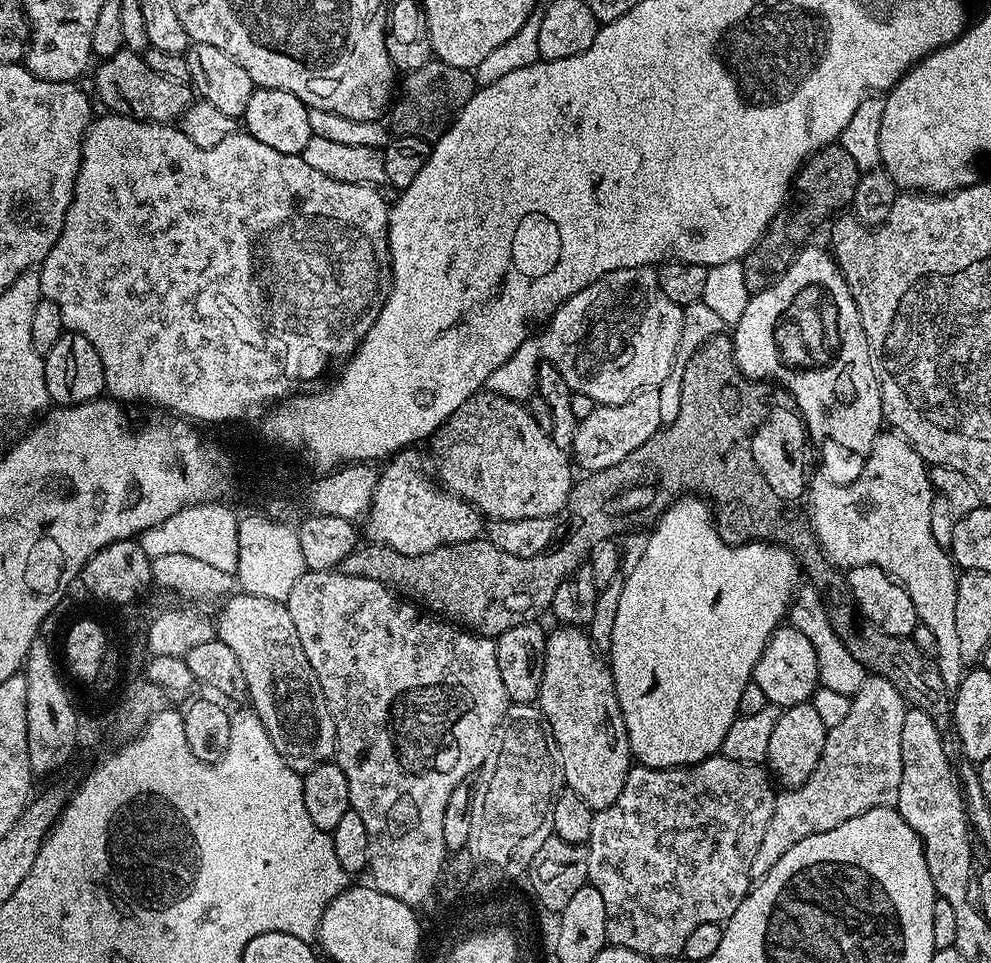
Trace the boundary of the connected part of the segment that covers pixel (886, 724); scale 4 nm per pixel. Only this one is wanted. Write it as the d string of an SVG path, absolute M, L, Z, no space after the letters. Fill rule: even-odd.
M869 675L851 697L848 713L827 729L825 746L817 765L805 781L796 787L781 791L776 798L774 814L768 819L766 834L762 834L762 846L754 854L753 881L763 878L802 838L810 834L822 834L858 818L871 808L888 806L895 801L898 786L902 782L902 722L906 701L894 685L881 676Z

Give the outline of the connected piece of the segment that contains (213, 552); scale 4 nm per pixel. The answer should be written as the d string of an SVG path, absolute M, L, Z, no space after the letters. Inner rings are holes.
M192 502L189 508L179 507L166 522L140 533L138 543L149 558L162 554L186 554L218 570L235 573L239 556L239 524L235 511L223 503Z

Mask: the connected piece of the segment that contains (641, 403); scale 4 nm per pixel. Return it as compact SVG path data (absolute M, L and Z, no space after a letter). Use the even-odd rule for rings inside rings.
M651 393L638 394L625 404L599 405L594 408L585 419L584 417L577 423L577 427L572 435L571 453L575 463L584 468L583 471L597 472L598 470L609 469L610 466L617 465L623 458L629 456L638 446L648 441L650 436L660 428L658 422L658 402Z

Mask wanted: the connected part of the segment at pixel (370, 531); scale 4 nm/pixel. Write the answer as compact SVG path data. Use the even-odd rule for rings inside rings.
M401 450L384 466L384 473L381 471L376 478L372 502L363 521L364 528L362 524L363 535L365 532L371 543L390 546L398 550L398 554L417 556L441 548L443 544L466 542L481 535L481 513L453 492L445 490L435 479L428 480L416 450Z

